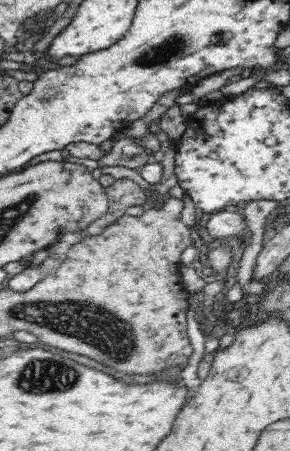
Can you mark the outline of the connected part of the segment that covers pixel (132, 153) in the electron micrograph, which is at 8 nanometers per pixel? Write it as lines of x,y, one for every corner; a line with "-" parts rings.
121,138
114,143
112,150
107,152
93,166
98,166
101,169
105,165
109,165
109,167
123,165
123,167
135,170
147,165
150,161
152,161
152,156
147,154
145,148
129,138

